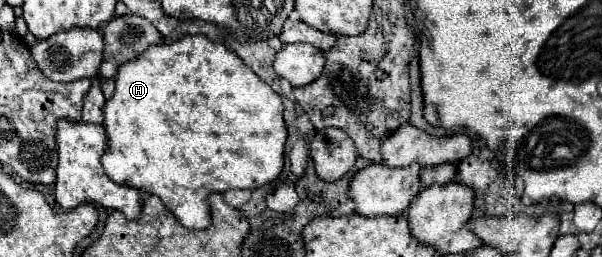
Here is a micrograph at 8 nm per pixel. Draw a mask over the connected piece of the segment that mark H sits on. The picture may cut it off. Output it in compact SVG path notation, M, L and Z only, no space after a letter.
M186 35L168 45L166 43L150 45L150 49L146 49L146 53L142 53L142 57L128 61L128 65L122 65L122 69L118 69L114 81L116 81L114 95L104 105L104 123L102 125L106 129L108 147L100 157L102 167L112 181L158 195L162 199L162 203L180 219L180 223L184 227L206 229L210 225L210 209L208 209L208 201L206 201L208 193L212 193L212 191L224 193L226 189L256 189L256 187L262 187L262 185L274 181L280 175L282 165L284 165L284 143L288 137L288 131L286 131L286 125L282 119L282 99L248 65L244 65L244 61L234 51L230 51L224 43L210 41L204 35Z

